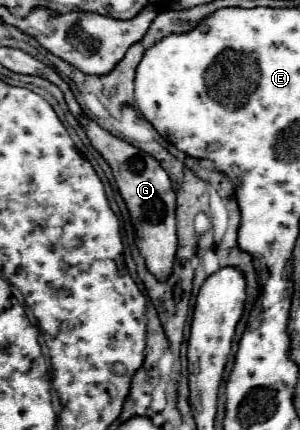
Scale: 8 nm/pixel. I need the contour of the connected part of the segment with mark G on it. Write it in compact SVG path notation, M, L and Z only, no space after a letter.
M84 119L80 121L84 125L84 131L92 143L92 147L106 159L106 163L110 165L118 191L126 203L126 207L130 209L130 217L134 223L134 231L136 231L136 247L140 251L140 255L146 261L148 271L160 281L168 281L168 277L172 275L172 265L174 265L174 257L176 257L176 249L178 249L178 239L176 239L176 193L172 191L170 185L170 177L166 175L166 171L160 167L160 163L150 157L148 153L136 149L134 145L114 137L112 133L108 133L106 129L102 129L98 123Z

